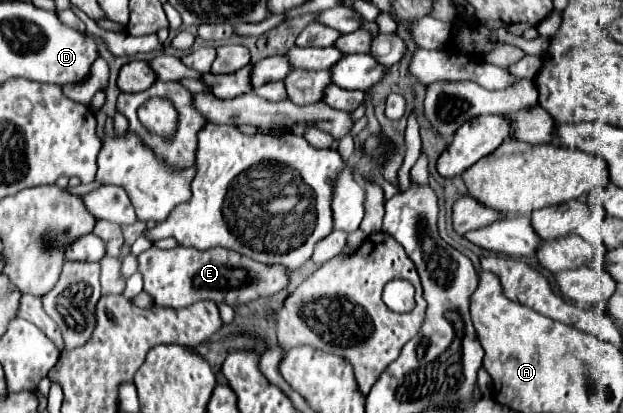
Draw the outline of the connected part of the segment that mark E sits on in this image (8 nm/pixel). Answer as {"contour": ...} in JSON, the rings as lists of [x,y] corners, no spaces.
{"contour":[[[157,247],[147,249],[139,255],[139,273],[145,281],[145,293],[149,293],[159,307],[167,309],[185,309],[193,303],[211,299],[225,301],[229,305],[243,305],[255,301],[259,297],[269,297],[281,291],[287,285],[287,273],[279,269],[279,265],[259,265],[251,257],[229,249],[191,249],[191,247],[175,247],[171,251],[163,251]]]}

